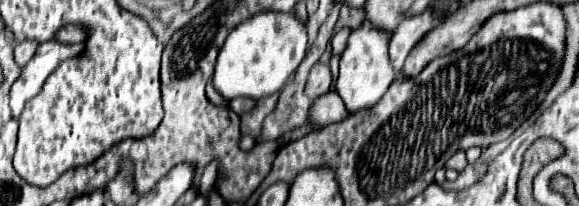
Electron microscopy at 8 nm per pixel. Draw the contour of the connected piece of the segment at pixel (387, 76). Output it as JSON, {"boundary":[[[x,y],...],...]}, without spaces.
{"boundary":[[[369,20],[361,22],[361,26],[357,26],[347,42],[347,48],[341,54],[341,62],[339,62],[339,78],[337,78],[337,94],[343,98],[347,110],[351,114],[363,110],[363,108],[371,108],[373,104],[379,102],[379,98],[387,92],[387,88],[391,86],[391,82],[395,80],[395,70],[389,62],[389,40],[391,40],[393,32],[387,32],[383,28],[377,28],[375,24],[371,24]]]}

